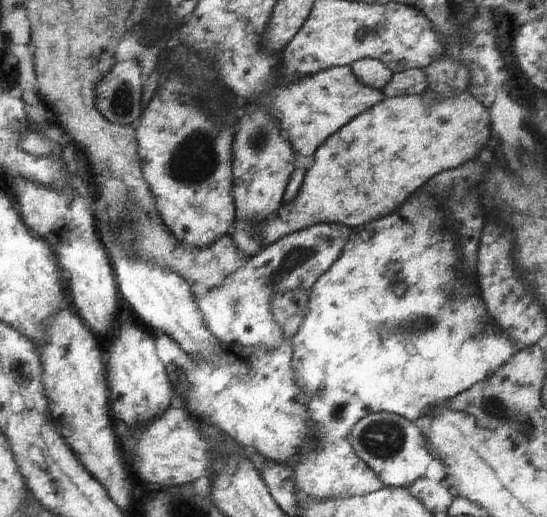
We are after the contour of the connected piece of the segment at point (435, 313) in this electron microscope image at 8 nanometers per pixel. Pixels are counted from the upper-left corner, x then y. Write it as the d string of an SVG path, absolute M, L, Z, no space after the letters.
M423 187L412 192L395 212L390 212L387 216L379 217L375 220L360 224L355 227L348 227L348 237L341 249L339 258L311 285L308 292L308 311L302 320L291 342L293 356L290 365L294 369L294 379L299 389L307 397L308 427L314 434L314 438L301 450L298 450L298 460L293 463L281 463L287 465L294 474L294 490L297 500L309 499L323 500L325 497L352 497L363 496L373 491L382 489L383 483L367 468L367 465L353 452L350 444L346 440L349 429L360 419L369 413L393 412L399 414L407 420L417 420L419 416L429 414L429 410L435 404L445 402L447 398L471 388L473 384L489 378L499 367L513 358L519 351L514 347L510 338L501 330L497 329L495 323L487 321L485 315L484 302L481 300L477 285L472 279L466 277L466 273L461 270L461 256L459 256L459 244L447 232L445 224L444 208L439 206L439 196L427 194Z

